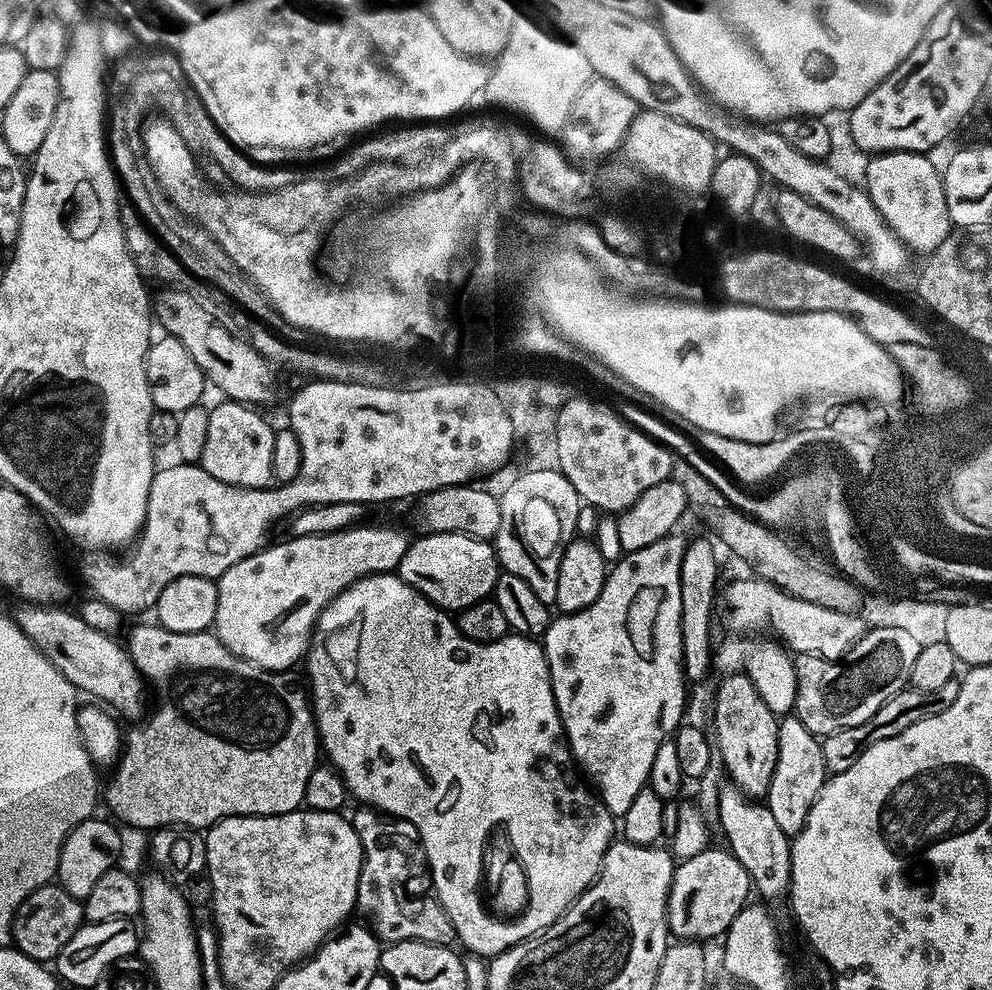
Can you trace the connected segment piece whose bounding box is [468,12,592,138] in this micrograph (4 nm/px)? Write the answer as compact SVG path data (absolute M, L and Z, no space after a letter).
M517 13L506 46L497 53L497 62L489 71L486 85L470 98L468 108L498 106L512 110L524 115L541 135L548 138L559 135L569 120L576 97L592 79L584 54L576 44L560 36L549 30L544 19Z

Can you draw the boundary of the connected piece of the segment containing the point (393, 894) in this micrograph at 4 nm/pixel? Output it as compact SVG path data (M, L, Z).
M360 810L357 816L351 817L352 825L356 828L358 838L362 842L364 861L358 878L358 894L356 895L356 908L362 915L368 916L367 923L373 932L385 945L397 944L403 940L421 940L431 944L451 945L456 940L456 931L446 914L446 910L439 900L428 896L408 896L404 883L412 876L418 860L418 845L420 835L410 822L398 820L395 816L381 814L375 810Z

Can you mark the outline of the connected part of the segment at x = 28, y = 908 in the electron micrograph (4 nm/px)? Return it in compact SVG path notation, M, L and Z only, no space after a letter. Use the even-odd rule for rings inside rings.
M59 883L43 884L41 888L34 890L34 894L30 894L30 898L22 902L22 906L18 906L12 923L11 943L22 954L34 960L52 962L62 950L62 946L66 946L70 938L74 938L83 923L84 905L81 901L66 894L66 890L60 887Z

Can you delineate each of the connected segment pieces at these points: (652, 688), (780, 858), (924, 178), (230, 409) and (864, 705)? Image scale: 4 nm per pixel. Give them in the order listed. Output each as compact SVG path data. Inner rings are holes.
M666 535L658 542L646 546L642 550L634 550L621 555L620 559L611 565L610 571L604 577L602 594L598 594L598 598L594 598L594 602L590 602L590 606L586 606L581 612L557 615L557 620L555 617L549 623L542 637L544 657L550 670L554 702L558 706L558 714L564 727L564 734L568 737L568 749L572 752L573 761L583 771L585 768L592 775L593 781L591 780L591 783L594 785L595 791L606 806L606 810L610 810L610 814L614 818L623 818L626 810L630 810L634 798L638 798L638 794L648 787L650 766L654 766L654 754L658 754L658 746L662 746L662 742L669 739L685 719L686 688L684 692L684 686L686 686L686 679L684 675L682 626L680 625L682 622L682 603L679 568L682 566L686 540L676 535Z
M724 786L720 790L716 816L728 839L727 851L742 862L752 880L755 895L768 900L787 897L792 887L792 845L788 835L778 830L778 822L774 822L774 814L770 814L767 803L757 802L735 786Z
M892 151L877 153L869 159L864 180L864 188L867 194L889 229L894 231L913 253L920 252L922 256L929 255L934 249L937 249L954 228L949 207L946 206L941 169L938 164L936 166L930 159L932 158L929 155L921 152Z
M225 399L215 409L209 411L210 426L206 426L206 450L202 450L199 460L201 468L205 468L214 478L227 484L242 486L243 488L266 488L273 483L272 467L274 466L274 438L276 432L262 417L255 407L241 404L234 400Z
M869 627L865 635L838 660L797 655L794 660L794 715L817 738L866 722L866 718L874 715L890 697L904 691L914 658L918 658L920 650L914 638L902 630Z

